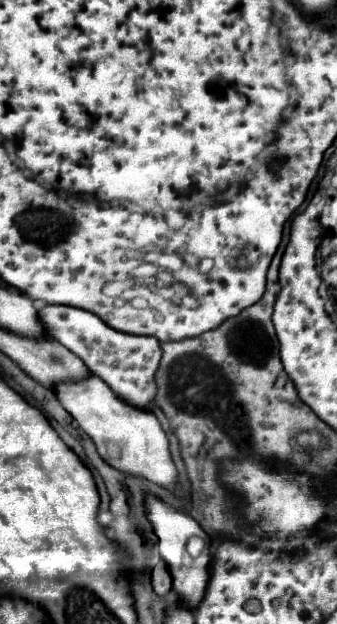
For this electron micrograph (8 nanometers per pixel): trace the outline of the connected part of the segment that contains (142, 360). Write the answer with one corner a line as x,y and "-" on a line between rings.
44,306
40,310
40,320
54,340
64,344
70,352
80,356
88,368
102,378
120,400
134,408
148,410
156,400
156,372
162,360
160,342
154,336
134,336
112,330
98,316
88,310
74,306

